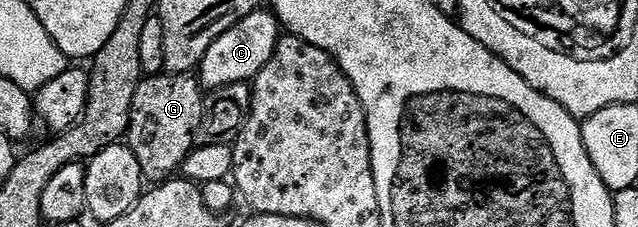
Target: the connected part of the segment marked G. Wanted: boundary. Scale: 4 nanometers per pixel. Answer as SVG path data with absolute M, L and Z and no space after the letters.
M195 72L163 73L145 76L134 93L131 104L130 127L126 134L126 144L133 151L138 165L142 168L144 179L152 185L163 184L183 166L195 146L197 127L201 125L206 108L205 98L199 76Z

